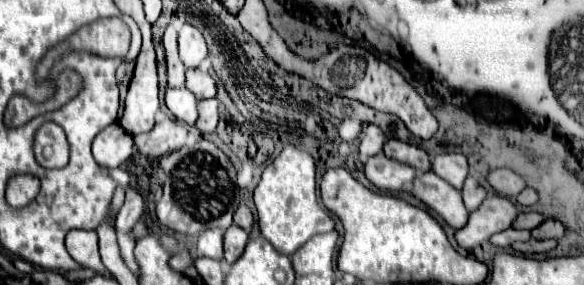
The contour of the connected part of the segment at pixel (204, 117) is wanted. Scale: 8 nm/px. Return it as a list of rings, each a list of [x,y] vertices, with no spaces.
[[[203,99],[199,101],[199,119],[195,123],[195,127],[201,133],[213,133],[219,121],[219,113],[217,113],[219,101],[217,99]]]

